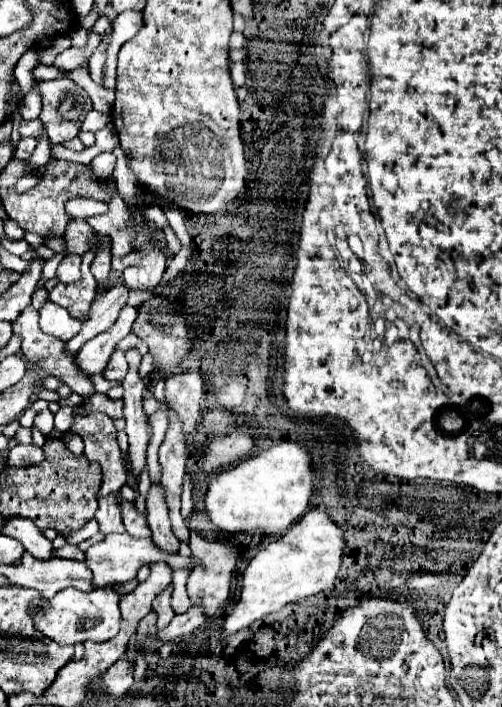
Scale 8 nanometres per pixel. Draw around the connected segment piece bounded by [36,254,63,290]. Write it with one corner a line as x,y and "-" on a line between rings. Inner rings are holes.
57,254
55,258
51,258
51,260
47,260
47,262
45,262
45,266
43,266
43,276
41,276
41,280
39,280
36,290
44,289
45,286
43,286
43,284
45,284
47,280
51,280
51,278
55,278
55,276
57,276
57,274
55,274
55,270
57,270
57,266
59,266
59,262
61,262
61,260
63,260
63,256
61,256
61,254

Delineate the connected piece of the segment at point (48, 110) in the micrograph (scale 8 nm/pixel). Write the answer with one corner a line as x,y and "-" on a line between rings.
69,78
45,80
39,84
43,96
41,122
47,126
53,144
77,138
81,124
91,110
89,94

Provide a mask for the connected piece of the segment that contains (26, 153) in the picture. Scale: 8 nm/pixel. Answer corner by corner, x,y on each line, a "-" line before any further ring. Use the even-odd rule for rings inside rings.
21,138
19,146
17,146
17,152
15,152
15,158
21,158
21,160
31,158
35,146
37,146
37,138

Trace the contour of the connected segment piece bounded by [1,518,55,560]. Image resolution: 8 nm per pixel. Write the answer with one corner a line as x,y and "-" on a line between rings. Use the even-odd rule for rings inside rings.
13,518
13,520
9,520
3,526
1,534
17,538
23,544
23,548
29,554
33,554
35,558
41,558
41,560
55,558
53,542
49,538
45,538
43,532
29,518

